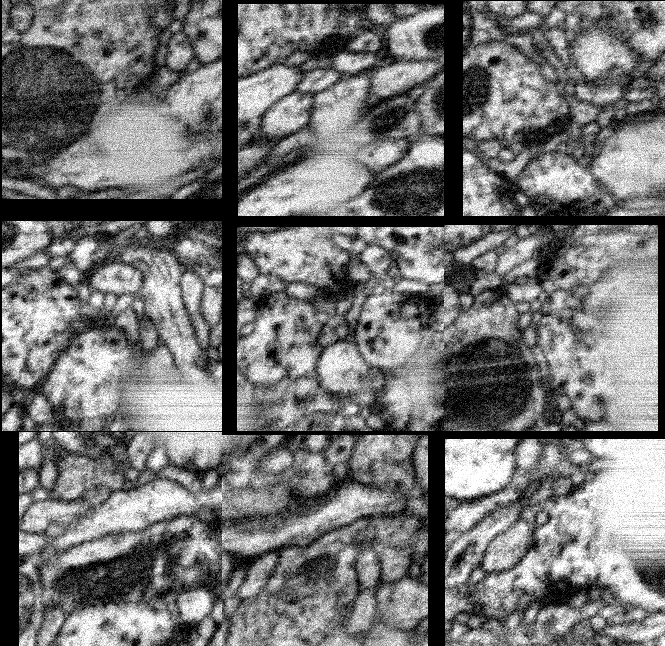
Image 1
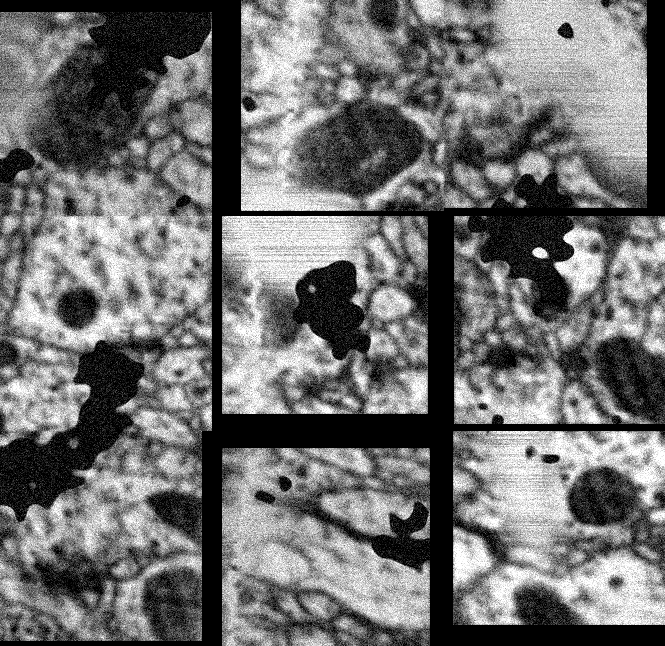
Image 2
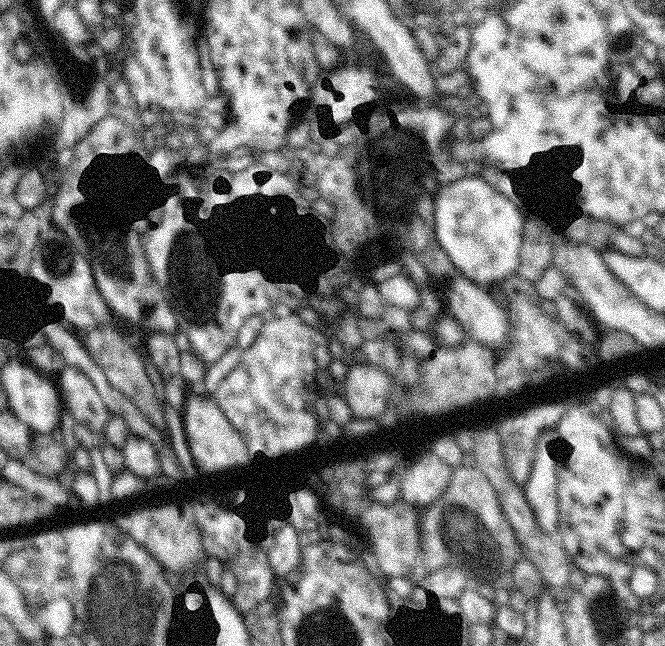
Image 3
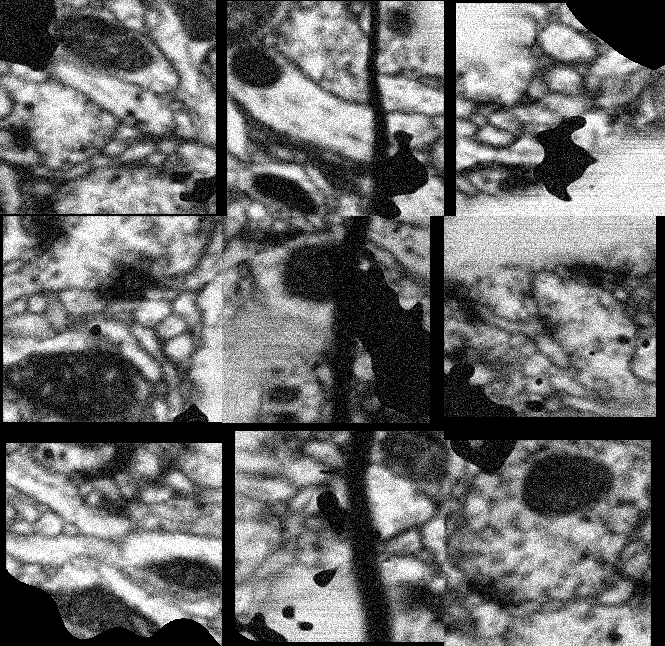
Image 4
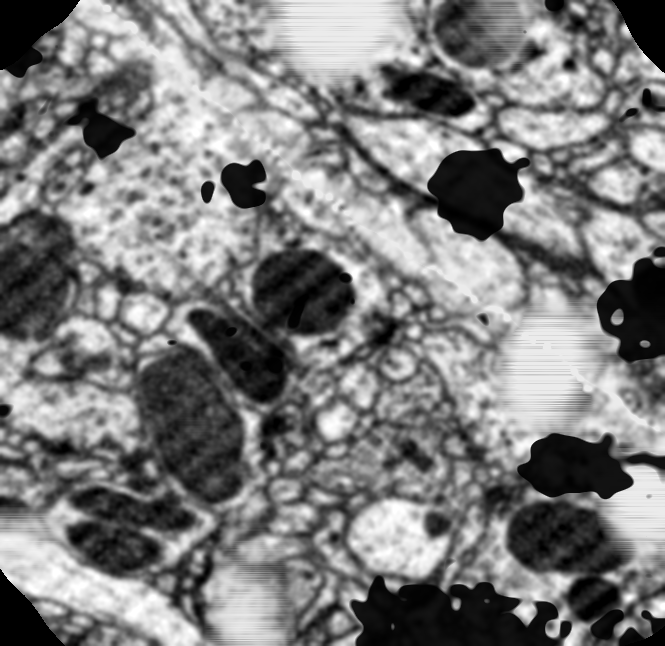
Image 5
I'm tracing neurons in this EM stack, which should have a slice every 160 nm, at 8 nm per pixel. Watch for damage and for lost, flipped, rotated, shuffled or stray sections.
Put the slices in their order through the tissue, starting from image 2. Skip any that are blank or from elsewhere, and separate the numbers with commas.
2, 5, 4, 1, 3

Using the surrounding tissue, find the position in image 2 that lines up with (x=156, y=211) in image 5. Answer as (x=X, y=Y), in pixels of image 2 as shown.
(x=112, y=236)

